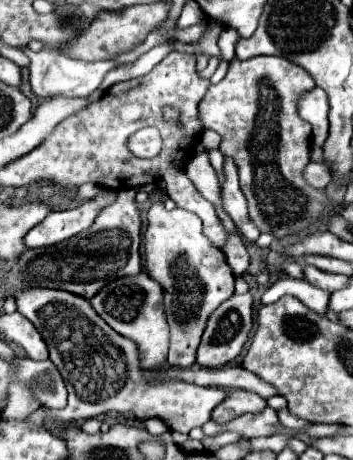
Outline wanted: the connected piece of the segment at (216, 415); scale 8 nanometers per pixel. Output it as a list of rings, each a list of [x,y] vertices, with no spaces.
[[[232,389],[228,397],[212,411],[212,419],[218,423],[230,421],[242,413],[258,413],[266,407],[266,399],[254,391]]]

